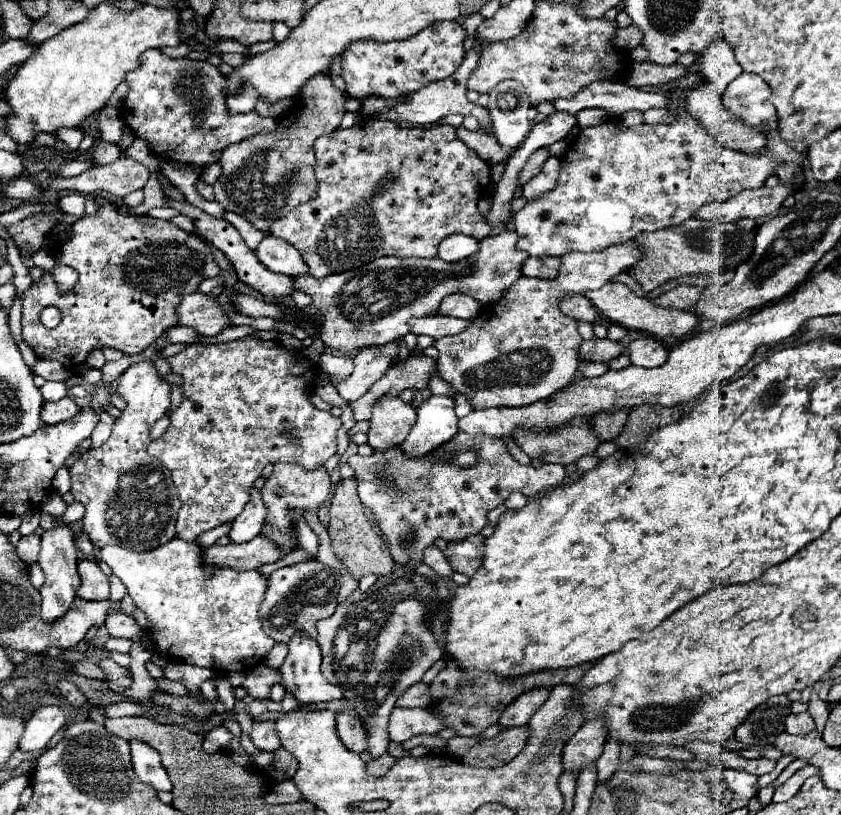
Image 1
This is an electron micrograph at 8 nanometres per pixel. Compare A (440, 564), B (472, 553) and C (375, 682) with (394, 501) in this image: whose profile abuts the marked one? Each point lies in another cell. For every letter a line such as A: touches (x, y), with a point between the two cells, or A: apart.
A: touches (423, 552)
B: touches (464, 538)
C: touches (408, 566)

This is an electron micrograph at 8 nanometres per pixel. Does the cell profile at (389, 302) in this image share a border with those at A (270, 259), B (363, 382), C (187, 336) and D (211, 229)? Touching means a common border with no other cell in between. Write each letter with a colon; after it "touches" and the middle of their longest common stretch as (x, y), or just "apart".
A: touches (300, 274)
B: touches (377, 344)
C: apart
D: touches (293, 283)

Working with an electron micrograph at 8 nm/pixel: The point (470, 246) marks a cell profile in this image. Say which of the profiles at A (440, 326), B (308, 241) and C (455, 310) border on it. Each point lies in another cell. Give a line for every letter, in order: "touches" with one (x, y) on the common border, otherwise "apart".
A: apart
B: touches (447, 237)
C: apart

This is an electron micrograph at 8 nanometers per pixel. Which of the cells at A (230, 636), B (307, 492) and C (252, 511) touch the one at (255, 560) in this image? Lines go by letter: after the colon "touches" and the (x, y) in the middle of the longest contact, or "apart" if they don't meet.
A: touches (225, 565)
B: touches (275, 541)
C: touches (246, 541)

